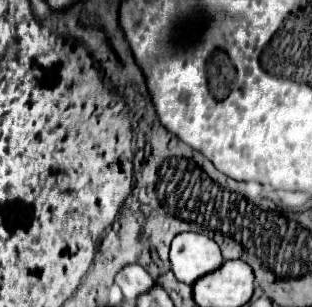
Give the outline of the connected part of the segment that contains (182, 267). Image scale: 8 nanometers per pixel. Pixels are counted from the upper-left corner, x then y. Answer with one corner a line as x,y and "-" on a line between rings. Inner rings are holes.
183,232
171,242
171,266
177,280
195,284
201,276
221,268
223,256
215,240
205,234

